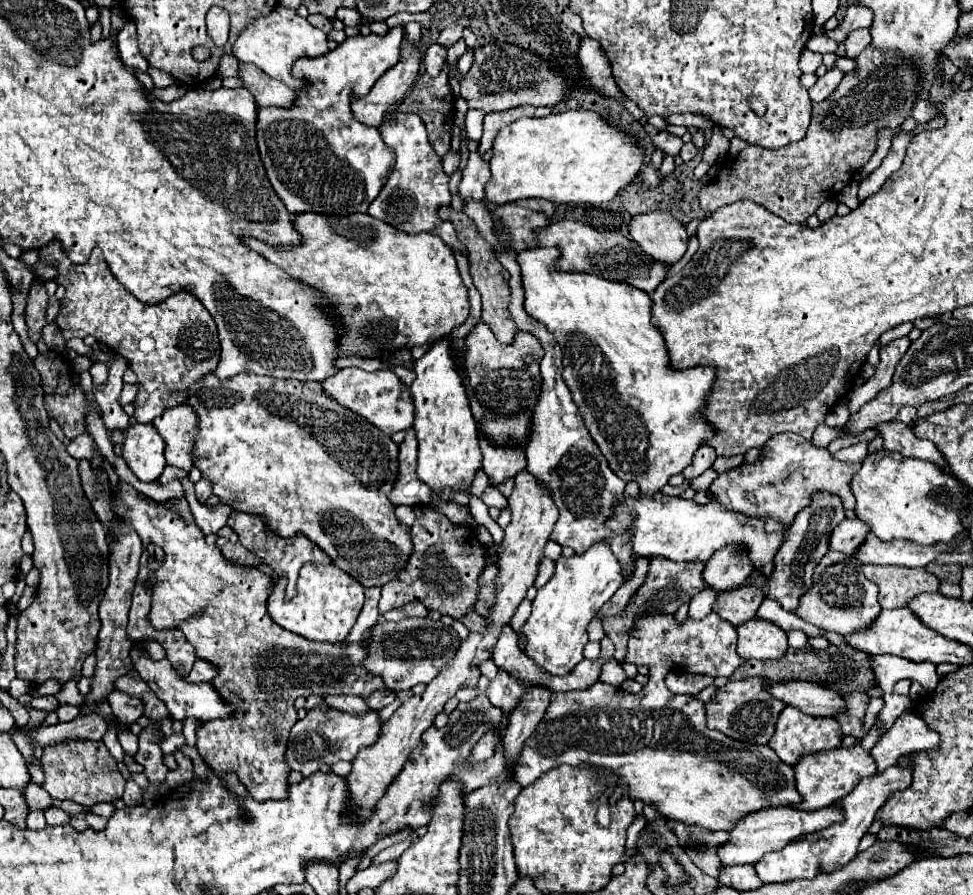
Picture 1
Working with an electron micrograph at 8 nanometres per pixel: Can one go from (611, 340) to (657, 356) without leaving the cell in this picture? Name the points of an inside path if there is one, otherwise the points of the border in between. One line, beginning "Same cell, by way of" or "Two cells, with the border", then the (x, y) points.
Same cell, by way of (650, 356)

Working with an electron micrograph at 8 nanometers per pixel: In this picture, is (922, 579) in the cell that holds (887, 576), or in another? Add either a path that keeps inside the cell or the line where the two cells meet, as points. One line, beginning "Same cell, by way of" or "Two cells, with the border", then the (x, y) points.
Same cell, by way of (921, 578)

